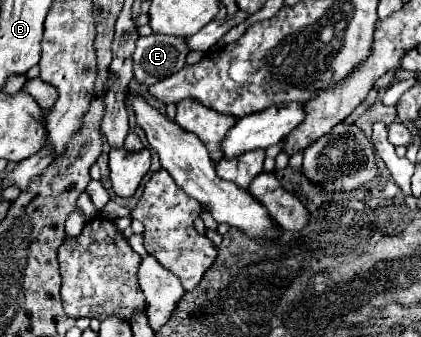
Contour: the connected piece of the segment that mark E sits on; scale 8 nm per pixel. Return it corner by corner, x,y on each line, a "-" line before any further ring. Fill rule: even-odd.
150,34
136,40
136,50
132,54
134,80
138,84
152,86
170,74
184,68
190,48
184,38

